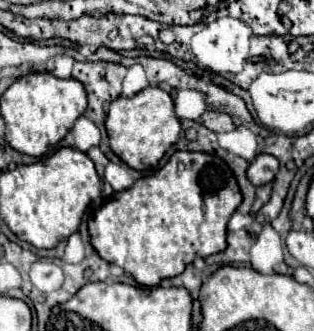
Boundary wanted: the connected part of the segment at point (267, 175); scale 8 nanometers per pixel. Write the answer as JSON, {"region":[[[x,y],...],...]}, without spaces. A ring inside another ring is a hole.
{"region":[[[258,154],[256,160],[248,166],[248,180],[254,186],[262,186],[274,180],[278,172],[278,160],[270,154]]]}

